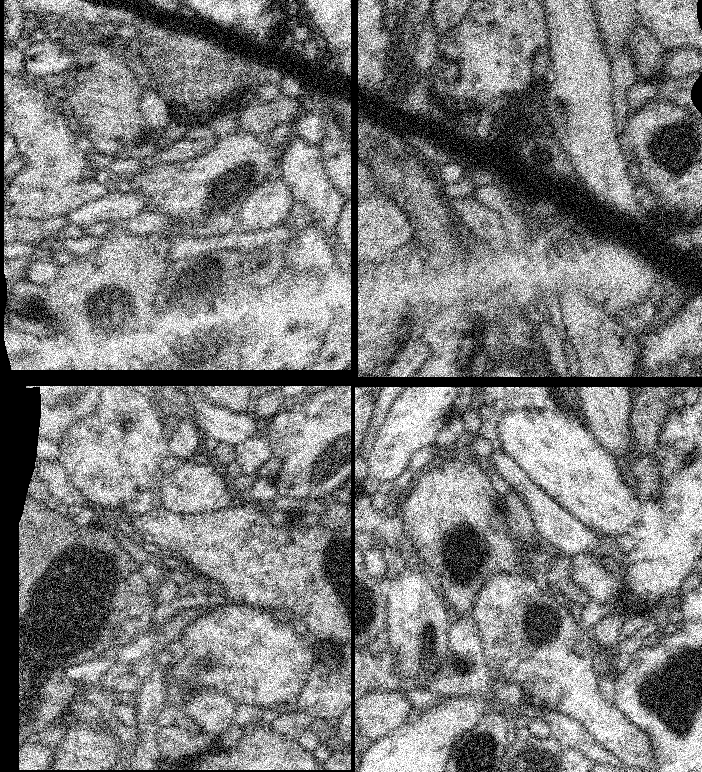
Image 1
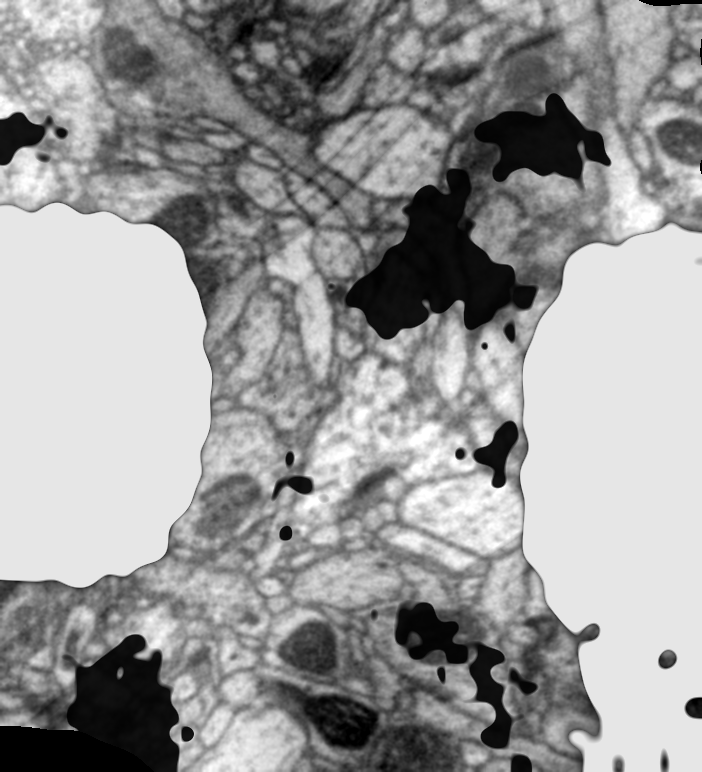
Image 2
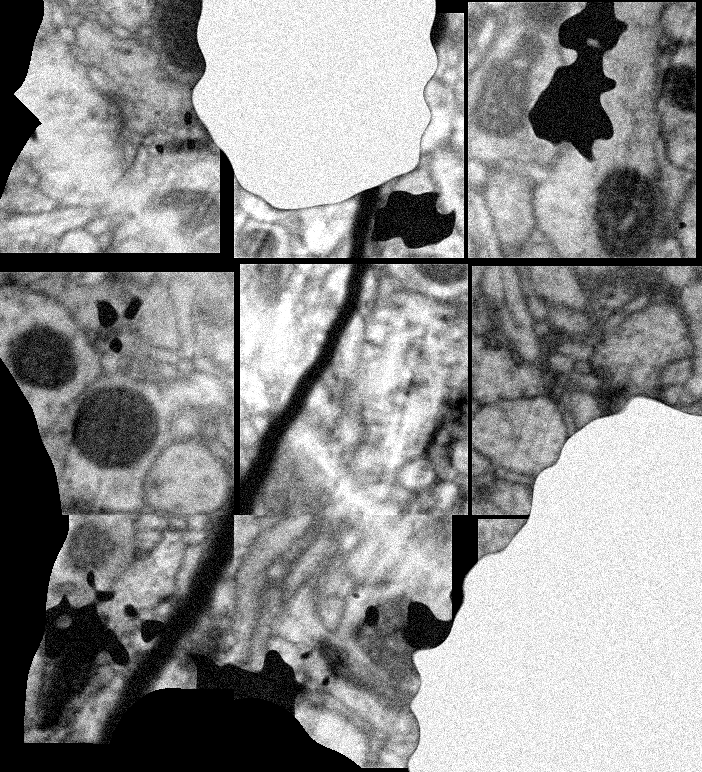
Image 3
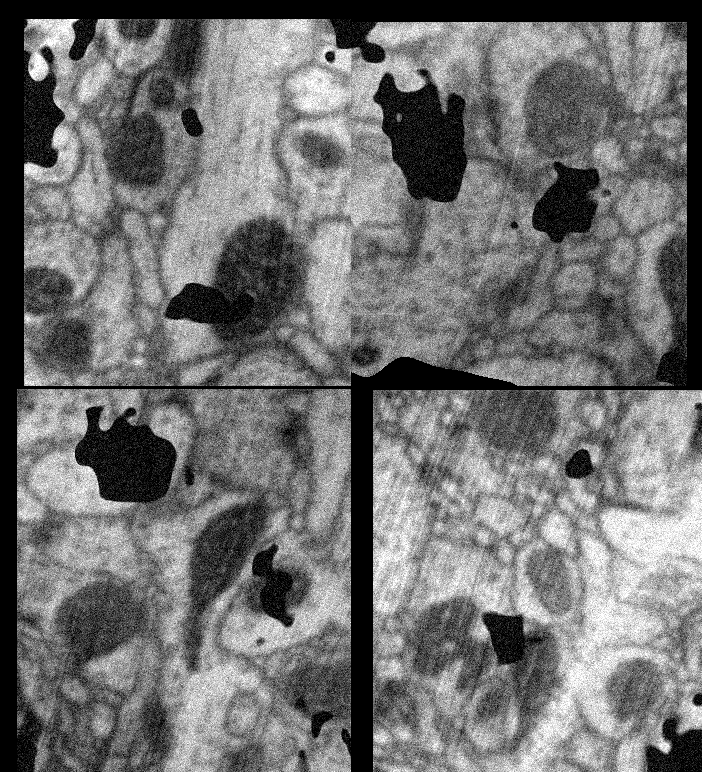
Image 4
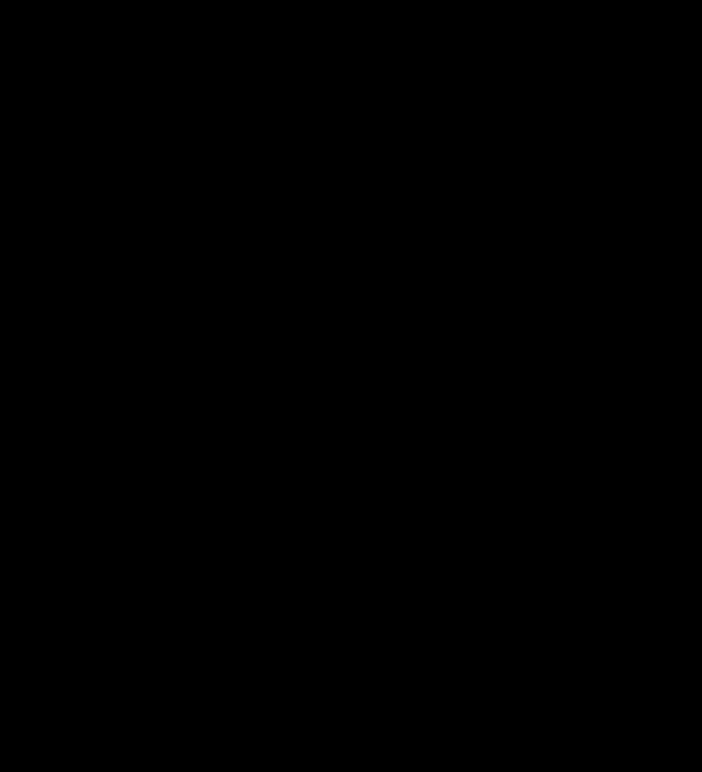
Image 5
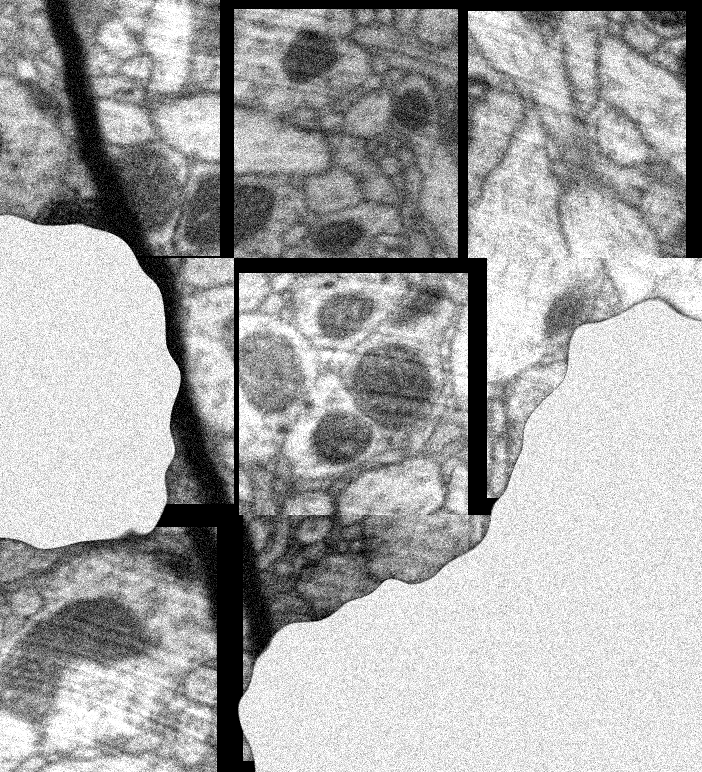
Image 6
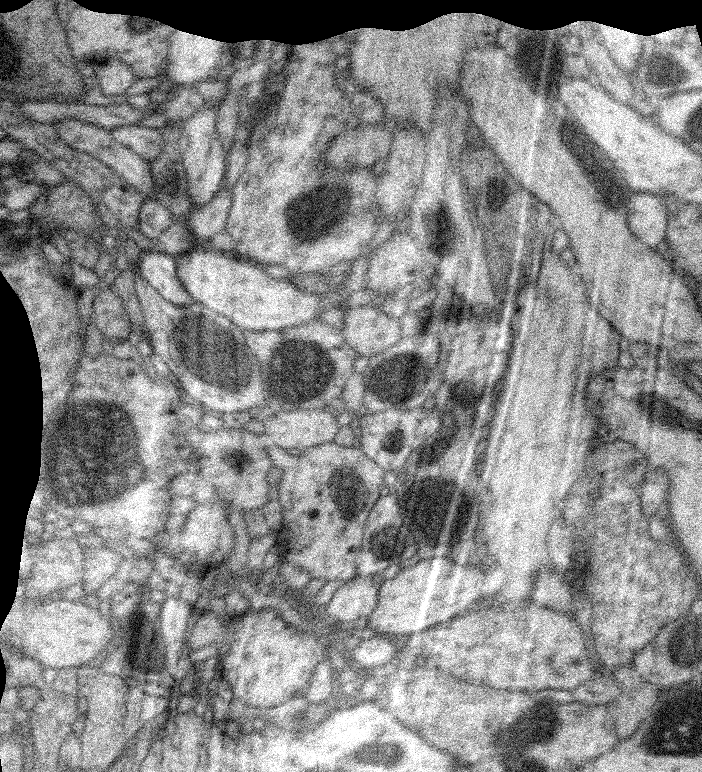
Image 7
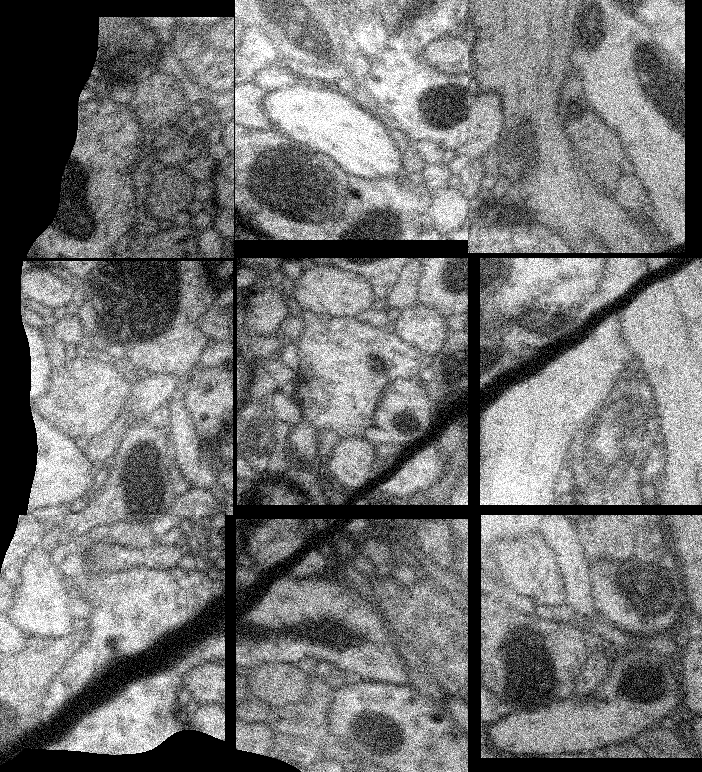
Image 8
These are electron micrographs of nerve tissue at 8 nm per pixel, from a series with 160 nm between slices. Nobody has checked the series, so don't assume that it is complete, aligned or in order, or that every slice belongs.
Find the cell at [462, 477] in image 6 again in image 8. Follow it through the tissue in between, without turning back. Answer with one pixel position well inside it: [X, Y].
[561, 536]

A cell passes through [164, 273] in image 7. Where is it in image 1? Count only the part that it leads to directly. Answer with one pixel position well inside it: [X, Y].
[301, 165]

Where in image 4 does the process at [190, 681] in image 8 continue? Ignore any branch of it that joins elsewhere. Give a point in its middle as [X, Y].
[572, 279]

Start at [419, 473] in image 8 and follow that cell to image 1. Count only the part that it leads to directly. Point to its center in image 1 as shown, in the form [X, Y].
[569, 464]

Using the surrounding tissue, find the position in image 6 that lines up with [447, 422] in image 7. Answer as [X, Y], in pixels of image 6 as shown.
[407, 304]

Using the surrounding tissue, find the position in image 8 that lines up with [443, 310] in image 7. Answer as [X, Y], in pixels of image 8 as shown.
[502, 220]

